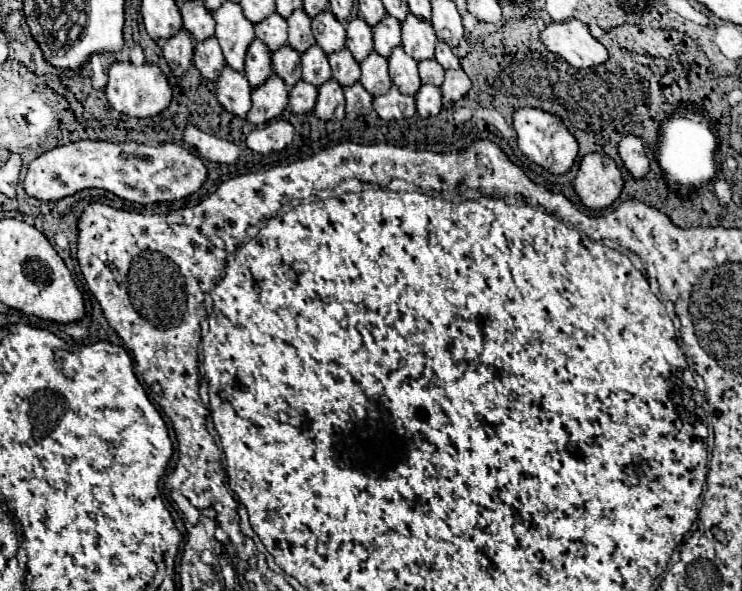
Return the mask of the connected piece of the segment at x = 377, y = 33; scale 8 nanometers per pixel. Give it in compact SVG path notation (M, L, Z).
M386 16L374 28L374 52L384 58L390 58L396 46L400 46L400 24L392 16Z

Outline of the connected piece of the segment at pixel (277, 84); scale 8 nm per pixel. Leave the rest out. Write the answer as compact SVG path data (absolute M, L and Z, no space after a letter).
M270 76L262 86L252 92L252 108L248 112L248 122L254 126L264 126L278 116L282 116L288 104L288 86L282 78Z

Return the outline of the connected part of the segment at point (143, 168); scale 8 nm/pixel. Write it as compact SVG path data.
M82 140L66 146L56 146L28 164L24 190L28 196L50 202L76 194L86 188L100 188L134 204L174 202L194 194L208 172L200 156L178 144L136 144L136 142L92 142Z

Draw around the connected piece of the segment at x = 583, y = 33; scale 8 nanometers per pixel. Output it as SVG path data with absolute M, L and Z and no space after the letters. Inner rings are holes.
M568 20L550 24L540 34L544 46L572 68L592 68L608 60L606 48L592 38L586 24L580 20Z

